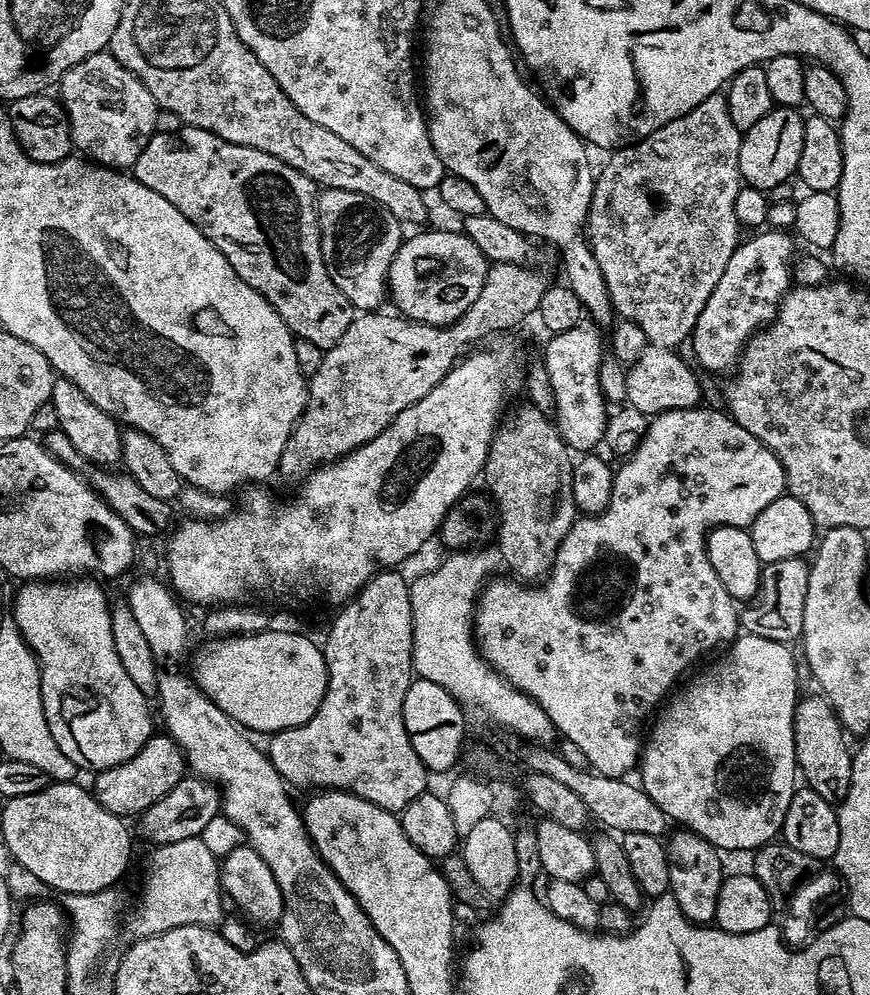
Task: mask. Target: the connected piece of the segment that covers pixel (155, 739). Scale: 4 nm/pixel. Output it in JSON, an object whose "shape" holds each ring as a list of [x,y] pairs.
{"shape":[[[154,734],[144,744],[144,748],[134,754],[134,758],[95,773],[94,795],[97,802],[106,806],[106,810],[110,810],[114,815],[136,818],[150,806],[154,806],[158,798],[170,794],[170,790],[174,790],[174,786],[178,786],[178,782],[185,779],[185,776],[184,751],[180,749],[178,742],[167,734]]]}

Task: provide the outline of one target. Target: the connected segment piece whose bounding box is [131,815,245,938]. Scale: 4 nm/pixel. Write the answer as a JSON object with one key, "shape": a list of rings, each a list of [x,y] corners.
{"shape":[[[221,815],[210,822],[208,831],[183,842],[161,844],[155,849],[148,873],[144,876],[144,889],[140,892],[140,905],[132,916],[132,936],[153,936],[178,926],[219,925],[226,915],[225,897],[221,887],[221,861],[245,843],[244,831],[230,818]]]}

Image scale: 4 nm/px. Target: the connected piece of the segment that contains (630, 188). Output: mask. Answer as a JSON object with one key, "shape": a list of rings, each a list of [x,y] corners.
{"shape":[[[717,94],[698,102],[694,110],[674,118],[674,122],[666,122],[658,130],[651,132],[643,140],[617,148],[604,164],[604,169],[597,171],[592,185],[592,201],[588,207],[586,221],[586,239],[592,248],[594,258],[598,258],[598,270],[602,270],[602,278],[606,278],[606,290],[612,299],[612,306],[617,317],[634,322],[638,330],[642,330],[645,341],[654,348],[675,349],[689,339],[694,322],[698,322],[698,314],[702,314],[702,306],[706,306],[706,298],[718,286],[718,278],[722,278],[722,270],[726,270],[726,262],[730,262],[730,254],[734,254],[738,237],[742,232],[741,225],[736,222],[734,214],[734,198],[738,198],[738,190],[742,187],[738,154],[740,153],[741,129],[730,122],[727,95]]]}

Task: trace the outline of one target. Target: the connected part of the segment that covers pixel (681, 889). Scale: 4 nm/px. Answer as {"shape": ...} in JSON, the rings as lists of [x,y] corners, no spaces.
{"shape":[[[673,831],[666,840],[671,899],[680,907],[683,919],[689,920],[692,924],[711,925],[718,910],[718,890],[726,875],[726,869],[720,865],[721,853],[696,832],[676,831]]]}

